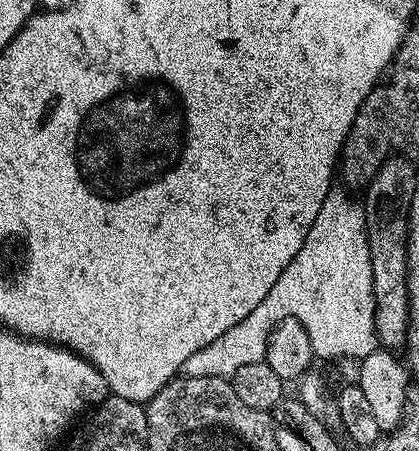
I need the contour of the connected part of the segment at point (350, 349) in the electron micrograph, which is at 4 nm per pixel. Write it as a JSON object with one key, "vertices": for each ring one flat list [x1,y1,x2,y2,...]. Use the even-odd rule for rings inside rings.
{"vertices":[[331,188,300,252,280,272,280,280,272,284,272,292,236,324,236,328,228,328,224,336,216,336,212,344,204,344,200,352,188,356,184,367,189,376,208,376,209,378,233,379,239,366,263,361,266,357,266,342,278,323,286,318,295,318,298,323,308,332,308,340,314,349,315,359,321,358,355,358,361,360,373,354,377,338,374,335,374,288,372,286,372,256,368,252,368,232,366,231,366,211,363,203,354,198,349,198,344,191],[238,338,240,347,248,351,242,354,235,362,226,362,230,358,230,341]]}

